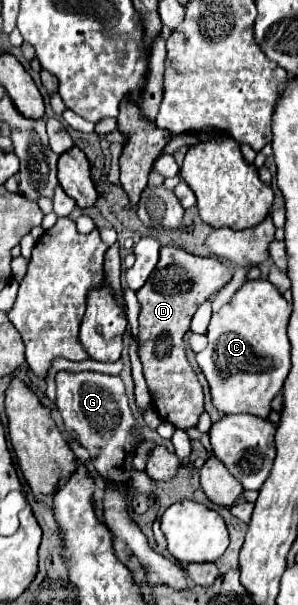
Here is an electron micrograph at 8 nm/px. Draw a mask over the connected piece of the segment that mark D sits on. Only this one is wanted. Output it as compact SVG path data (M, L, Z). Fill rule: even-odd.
M167 245L161 249L161 259L155 271L137 291L141 305L139 357L143 363L143 375L151 393L153 409L163 421L179 429L197 425L197 419L203 413L203 389L191 363L187 361L185 333L189 331L191 319L199 307L199 299L211 297L217 289L229 283L231 277L233 271L223 267L217 259L197 257Z

